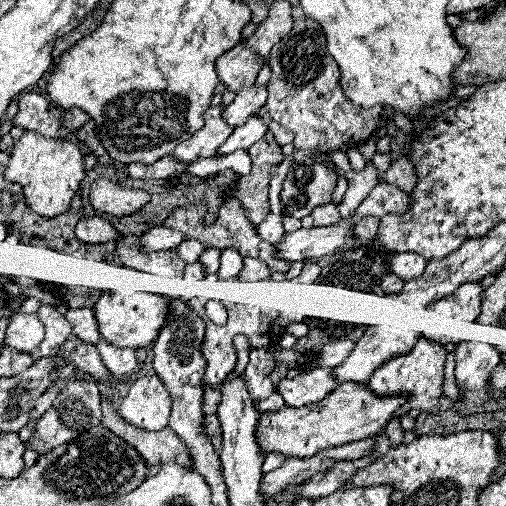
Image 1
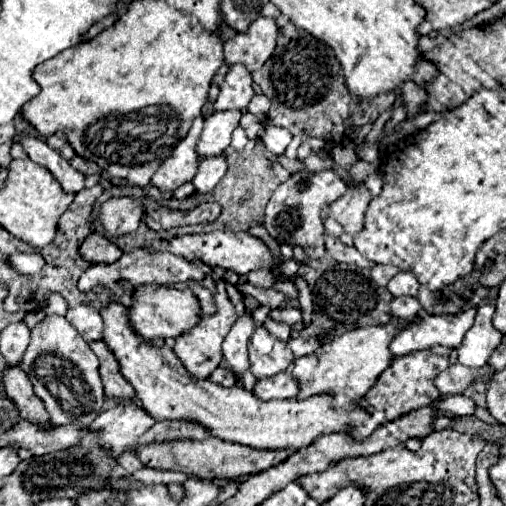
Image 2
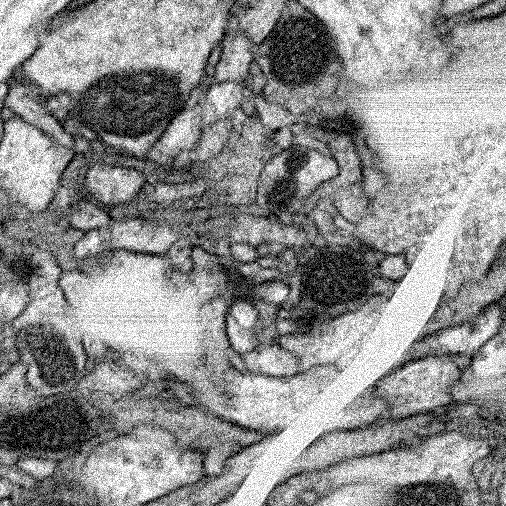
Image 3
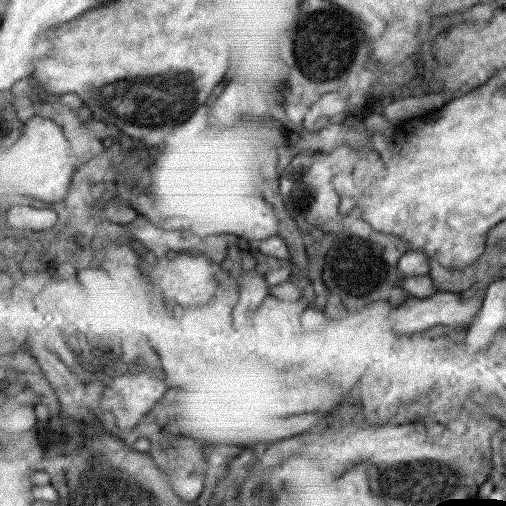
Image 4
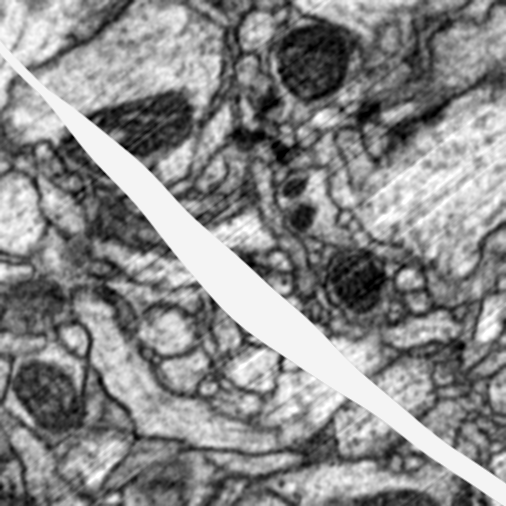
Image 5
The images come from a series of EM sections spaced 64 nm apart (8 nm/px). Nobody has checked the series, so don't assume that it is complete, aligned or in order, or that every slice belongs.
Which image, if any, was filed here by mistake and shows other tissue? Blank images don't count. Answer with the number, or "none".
none

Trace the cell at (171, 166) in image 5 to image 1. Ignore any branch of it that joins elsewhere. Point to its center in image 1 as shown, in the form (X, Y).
(205, 144)

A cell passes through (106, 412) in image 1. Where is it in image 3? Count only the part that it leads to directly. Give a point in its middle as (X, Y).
(197, 429)

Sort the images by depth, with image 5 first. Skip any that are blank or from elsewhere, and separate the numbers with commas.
5, 4, 2, 3, 1

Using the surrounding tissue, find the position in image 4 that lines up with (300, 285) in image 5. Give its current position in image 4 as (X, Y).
(296, 273)

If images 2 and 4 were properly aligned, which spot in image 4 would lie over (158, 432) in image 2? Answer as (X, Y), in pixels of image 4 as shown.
(177, 395)

